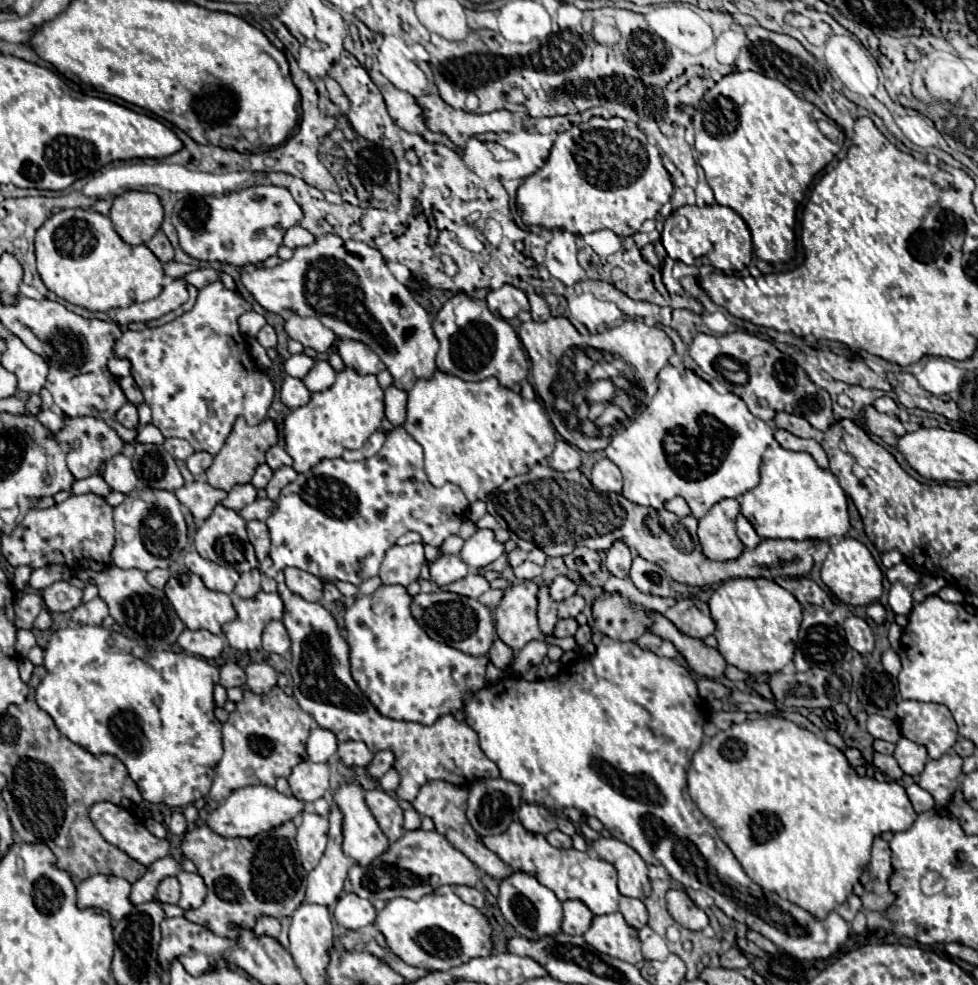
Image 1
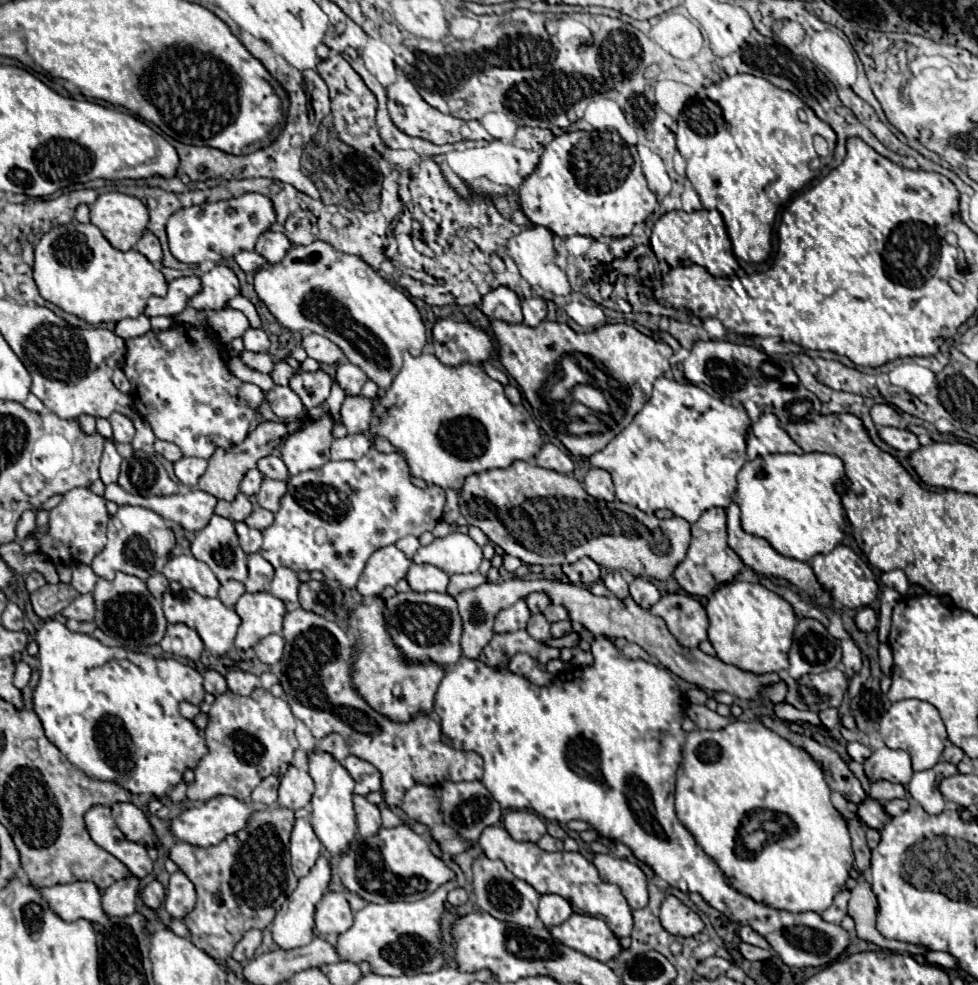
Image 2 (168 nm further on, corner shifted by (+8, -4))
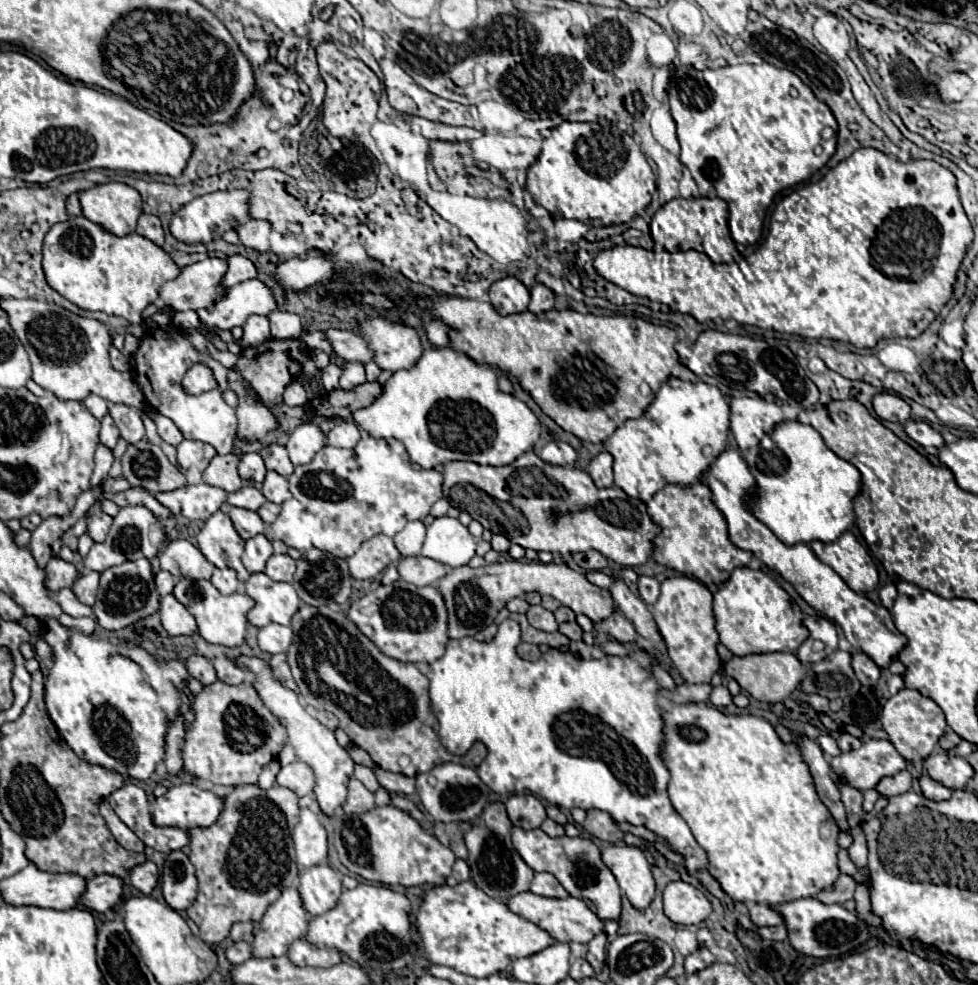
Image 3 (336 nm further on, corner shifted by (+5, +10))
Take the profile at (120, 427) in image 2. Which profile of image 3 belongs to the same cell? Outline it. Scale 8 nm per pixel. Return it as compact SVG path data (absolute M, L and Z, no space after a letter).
M111 404L109 414L113 416L113 420L115 420L115 424L121 432L121 438L125 442L135 444L145 436L145 426L141 422L141 412L139 410L135 410L131 406L125 406L125 404Z

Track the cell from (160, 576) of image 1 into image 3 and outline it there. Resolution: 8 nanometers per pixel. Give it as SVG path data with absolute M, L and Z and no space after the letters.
M159 570L159 572L155 574L155 584L157 584L159 594L161 594L161 596L167 596L167 594L171 594L173 588L175 588L175 578L173 578L173 574L167 574L165 570Z

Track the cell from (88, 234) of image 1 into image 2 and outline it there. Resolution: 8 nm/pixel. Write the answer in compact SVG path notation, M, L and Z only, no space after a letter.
M70 222L52 228L36 246L34 280L44 300L56 304L88 324L108 324L136 318L144 312L150 296L166 296L166 278L138 250L120 252L102 236L94 224Z

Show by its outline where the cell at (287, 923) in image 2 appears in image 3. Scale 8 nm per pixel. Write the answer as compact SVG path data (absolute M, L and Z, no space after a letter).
M297 888L283 890L281 898L273 902L263 920L261 928L255 934L253 956L255 958L271 958L283 956L293 946L295 940L305 938L307 934L309 914L303 910L303 900L299 898Z

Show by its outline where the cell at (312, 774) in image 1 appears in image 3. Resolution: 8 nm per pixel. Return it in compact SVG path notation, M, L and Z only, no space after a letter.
M295 760L295 762L281 767L277 774L277 782L285 788L291 788L297 796L307 796L307 794L313 794L315 774L305 762Z

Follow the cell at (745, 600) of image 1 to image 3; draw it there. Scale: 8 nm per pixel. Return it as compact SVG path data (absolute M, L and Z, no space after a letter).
M735 568L727 582L713 594L713 614L717 622L719 640L735 656L769 654L769 652L797 652L807 638L803 628L803 612L791 596L765 572L751 568Z

